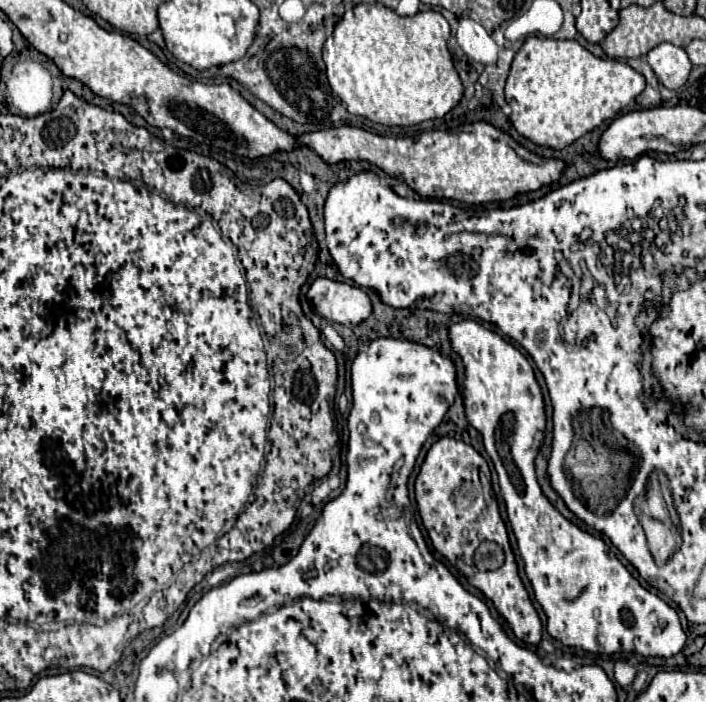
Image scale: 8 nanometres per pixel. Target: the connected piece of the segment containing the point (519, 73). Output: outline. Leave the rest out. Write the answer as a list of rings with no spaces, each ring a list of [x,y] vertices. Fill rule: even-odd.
[[[530,36],[516,52],[506,80],[506,102],[512,108],[510,122],[518,134],[532,140],[534,144],[562,150],[570,146],[574,140],[578,140],[580,136],[584,136],[586,132],[598,128],[604,120],[620,114],[644,90],[644,84],[646,84],[644,76],[632,70],[626,62],[596,58],[586,48],[582,48],[576,40]]]

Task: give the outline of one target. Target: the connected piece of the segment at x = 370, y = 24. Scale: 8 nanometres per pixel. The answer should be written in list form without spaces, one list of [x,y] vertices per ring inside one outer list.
[[[358,4],[352,8],[352,12],[344,14],[342,20],[336,24],[334,28],[334,34],[328,37],[323,45],[322,58],[324,64],[326,64],[326,75],[328,82],[330,82],[330,88],[332,92],[344,102],[346,110],[354,116],[364,116],[372,122],[378,122],[378,124],[386,124],[386,126],[414,126],[414,124],[420,124],[424,120],[434,120],[434,118],[442,118],[446,112],[450,112],[454,106],[458,106],[460,98],[462,98],[462,82],[458,78],[458,72],[452,64],[452,56],[448,52],[448,36],[450,36],[450,26],[448,22],[444,20],[444,16],[440,12],[434,12],[434,10],[424,10],[424,12],[418,12],[414,16],[398,16],[394,10],[382,6],[382,4]]]

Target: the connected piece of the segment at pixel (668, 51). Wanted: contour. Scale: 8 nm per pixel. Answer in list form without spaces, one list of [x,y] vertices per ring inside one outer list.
[[[664,42],[648,52],[648,64],[668,90],[678,90],[690,74],[690,60],[684,48]]]

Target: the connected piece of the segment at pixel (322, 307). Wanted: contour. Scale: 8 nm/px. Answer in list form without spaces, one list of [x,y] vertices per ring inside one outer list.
[[[316,278],[308,290],[308,298],[314,304],[314,312],[330,322],[360,324],[372,314],[370,296],[346,282]]]

